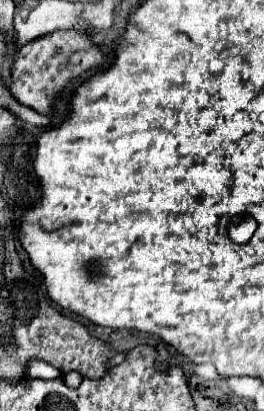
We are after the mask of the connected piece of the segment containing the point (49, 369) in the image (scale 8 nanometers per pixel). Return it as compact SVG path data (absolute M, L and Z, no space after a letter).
M31 359L27 364L27 374L31 378L55 379L62 373L44 361Z

